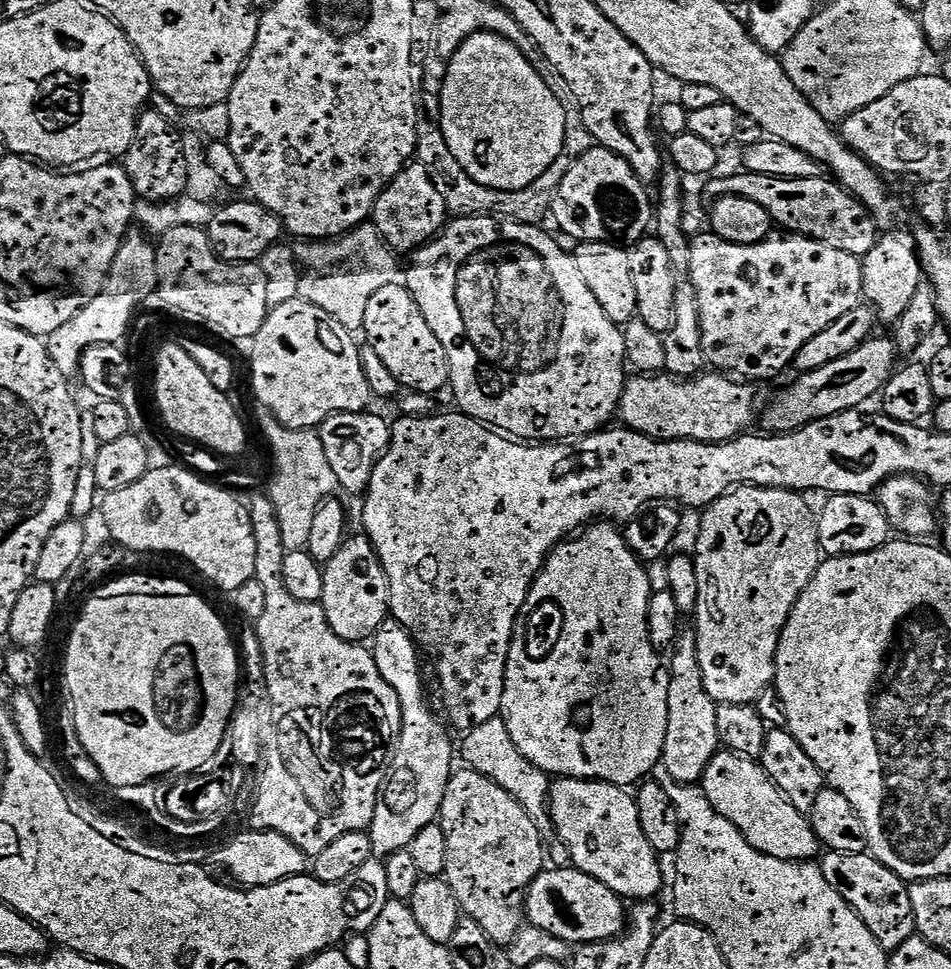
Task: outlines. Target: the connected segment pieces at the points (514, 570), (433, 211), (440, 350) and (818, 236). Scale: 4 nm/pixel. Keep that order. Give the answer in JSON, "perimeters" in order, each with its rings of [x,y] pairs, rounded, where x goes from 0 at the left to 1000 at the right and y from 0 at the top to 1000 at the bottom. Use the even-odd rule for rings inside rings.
{"perimeters":[[[[483,423],[474,424],[463,425],[460,429],[425,427],[420,430],[422,433],[417,438],[411,439],[408,460],[403,464],[399,474],[392,478],[391,485],[387,489],[385,507],[381,512],[383,525],[380,526],[379,533],[383,536],[382,552],[386,553],[388,559],[393,563],[408,598],[408,630],[411,639],[416,640],[429,651],[434,663],[447,678],[450,676],[450,681],[454,684],[455,691],[458,692],[458,706],[463,709],[463,718],[467,721],[467,731],[471,734],[476,749],[485,751],[485,756],[488,757],[507,749],[507,745],[515,745],[527,738],[526,730],[530,715],[532,687],[534,686],[534,676],[538,670],[538,651],[543,645],[545,634],[549,630],[555,611],[559,608],[559,603],[567,594],[568,587],[572,585],[580,567],[594,555],[600,554],[607,547],[630,538],[632,534],[644,539],[665,538],[690,517],[710,518],[715,522],[720,520],[723,524],[739,526],[755,514],[759,514],[766,508],[769,508],[770,505],[779,502],[826,504],[830,506],[863,504],[866,510],[912,512],[920,509],[931,495],[939,491],[957,488],[958,465],[960,460],[964,458],[964,452],[955,449],[952,443],[936,444],[932,442],[934,436],[931,430],[923,427],[922,429],[911,430],[907,429],[907,424],[897,423],[882,425],[873,431],[864,431],[860,436],[852,436],[834,446],[802,448],[803,450],[779,448],[773,450],[771,454],[754,458],[729,453],[693,454],[675,446],[666,446],[664,442],[640,441],[638,444],[624,446],[621,450],[613,451],[609,455],[610,467],[607,469],[605,475],[596,457],[572,456],[565,460],[559,456],[548,456],[518,444],[514,439],[506,438],[504,433],[499,433],[496,429],[489,429]]],[[[430,167],[402,196],[391,215],[389,227],[413,261],[433,262],[468,234],[472,223],[466,196],[451,180],[450,172],[441,167]]],[[[424,292],[392,296],[385,313],[381,347],[387,350],[386,358],[402,369],[406,382],[410,382],[426,401],[453,407],[457,400],[471,396],[469,361],[465,353],[461,353],[461,345],[452,341],[452,332],[448,332],[440,312]]],[[[866,180],[852,184],[781,181],[768,183],[762,188],[760,197],[771,202],[787,202],[797,208],[819,234],[820,231],[824,234],[821,236],[833,241],[855,244],[858,248],[869,248],[905,266],[915,258],[919,258],[923,247],[921,224],[901,202],[891,198],[878,185]]]]}

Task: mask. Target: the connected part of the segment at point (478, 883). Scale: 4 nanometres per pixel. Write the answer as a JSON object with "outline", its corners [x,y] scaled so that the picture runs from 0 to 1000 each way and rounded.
{"outline":[[[479,795],[474,798],[471,809],[468,811],[468,822],[465,824],[461,848],[469,861],[469,894],[467,895],[465,904],[477,918],[477,923],[484,932],[485,942],[489,946],[501,950],[519,975],[533,976],[537,974],[542,966],[545,965],[548,958],[553,954],[553,926],[555,924],[555,916],[574,896],[574,891],[572,892],[572,867],[568,864],[568,854],[564,851],[565,847],[537,819],[532,815],[528,815],[528,811],[524,811],[521,805],[516,805],[509,798],[499,795],[493,795],[493,797],[482,797]]]}

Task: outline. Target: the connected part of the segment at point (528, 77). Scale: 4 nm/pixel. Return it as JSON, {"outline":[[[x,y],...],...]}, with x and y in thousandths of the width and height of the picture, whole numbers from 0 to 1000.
{"outline":[[[517,31],[498,32],[484,45],[469,66],[471,75],[463,91],[461,127],[471,153],[484,168],[493,187],[511,195],[547,196],[557,192],[578,167],[591,159],[595,138],[595,118],[587,101],[578,93],[575,82],[533,41]]]}

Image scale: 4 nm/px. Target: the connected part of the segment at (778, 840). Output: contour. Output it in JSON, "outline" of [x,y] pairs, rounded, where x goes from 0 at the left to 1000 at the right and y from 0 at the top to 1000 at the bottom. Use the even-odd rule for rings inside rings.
{"outline":[[[758,774],[753,777],[753,781],[747,786],[747,791],[742,791],[740,796],[740,804],[738,806],[738,816],[740,822],[749,829],[751,836],[755,836],[755,840],[759,840],[759,844],[763,844],[769,848],[775,857],[784,865],[784,869],[789,869],[789,873],[793,873],[793,877],[797,877],[801,881],[805,881],[810,885],[818,885],[819,888],[839,888],[842,890],[854,890],[863,882],[864,872],[858,859],[854,854],[854,847],[846,839],[842,838],[840,834],[835,832],[835,828],[828,819],[820,814],[814,806],[812,806],[805,799],[805,795],[790,780],[777,780],[774,776],[767,776],[764,774]]]}

